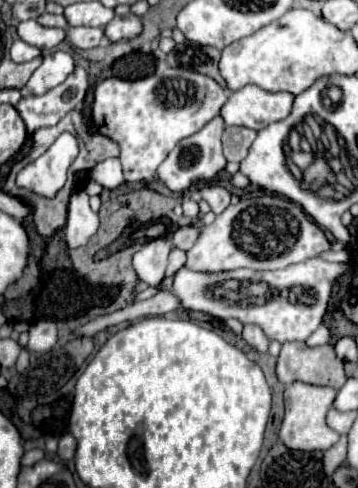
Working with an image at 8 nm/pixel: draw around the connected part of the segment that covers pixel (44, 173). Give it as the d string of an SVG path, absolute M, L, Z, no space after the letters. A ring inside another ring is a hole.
M62 133L54 145L34 163L18 173L16 183L42 197L54 197L66 183L66 171L78 155L78 141L72 133Z

